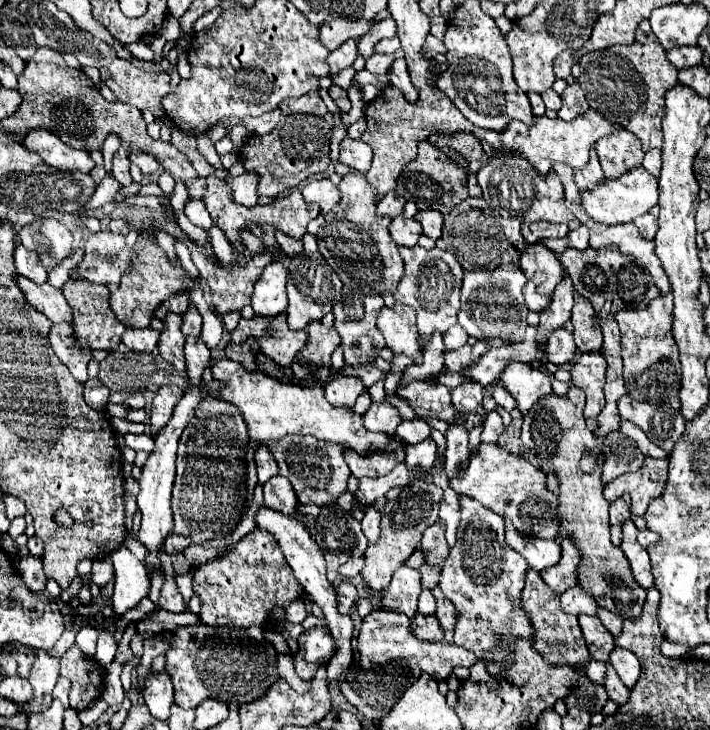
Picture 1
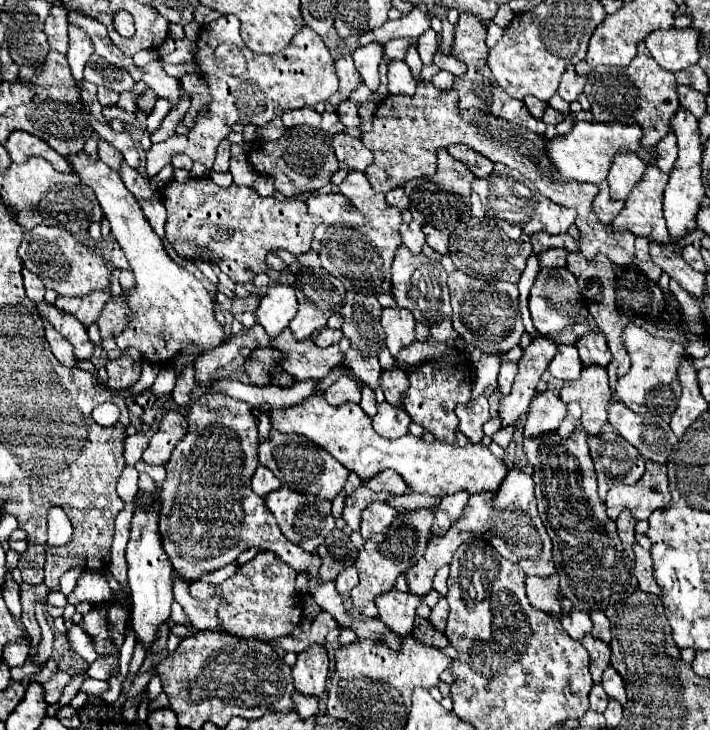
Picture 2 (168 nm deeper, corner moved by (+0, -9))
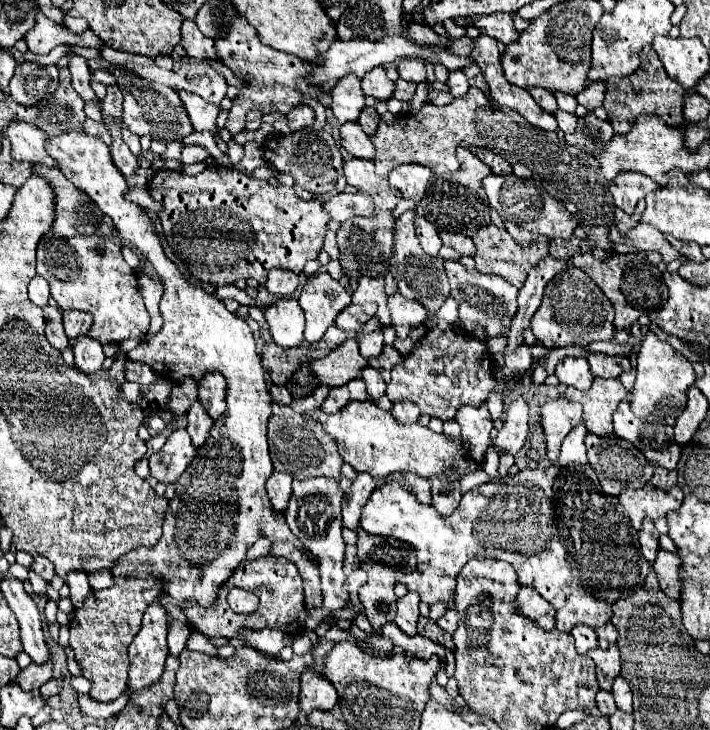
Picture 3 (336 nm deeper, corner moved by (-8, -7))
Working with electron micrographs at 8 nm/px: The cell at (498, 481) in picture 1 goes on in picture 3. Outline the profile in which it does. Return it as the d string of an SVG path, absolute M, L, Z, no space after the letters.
M354 400L342 408L342 412L326 414L322 408L304 412L306 418L318 420L330 436L334 436L338 444L338 452L354 470L368 472L376 480L384 480L390 472L416 472L418 476L430 480L434 474L446 474L446 472L458 472L460 476L478 472L482 468L480 462L470 460L466 448L466 442L462 438L452 438L446 434L436 434L430 428L424 428L420 424L398 424L394 422L392 414L382 410L370 400Z

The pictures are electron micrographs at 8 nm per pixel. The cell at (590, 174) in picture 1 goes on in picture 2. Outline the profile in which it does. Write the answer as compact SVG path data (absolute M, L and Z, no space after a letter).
M606 182L598 184L598 188L600 188L600 194L594 198L594 212L596 212L596 216L598 216L604 224L610 224L610 222L620 214L620 210L624 208L624 204L622 204L622 202L614 202L614 200L610 198L610 194L608 194L608 184L606 184Z

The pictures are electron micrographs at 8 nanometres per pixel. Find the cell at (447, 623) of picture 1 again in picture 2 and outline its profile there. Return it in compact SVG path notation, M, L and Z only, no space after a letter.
M440 598L438 604L432 608L428 620L432 622L432 626L436 626L440 632L444 632L446 630L446 618L448 618L448 602L444 598Z

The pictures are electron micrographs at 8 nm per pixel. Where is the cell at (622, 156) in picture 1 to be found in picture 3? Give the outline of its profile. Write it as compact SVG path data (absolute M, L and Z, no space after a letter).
M620 172L612 180L610 190L614 196L614 204L618 208L622 208L626 214L632 214L636 202L640 198L644 198L648 192L658 190L658 184L654 180L650 180L648 176L642 176L638 172Z

